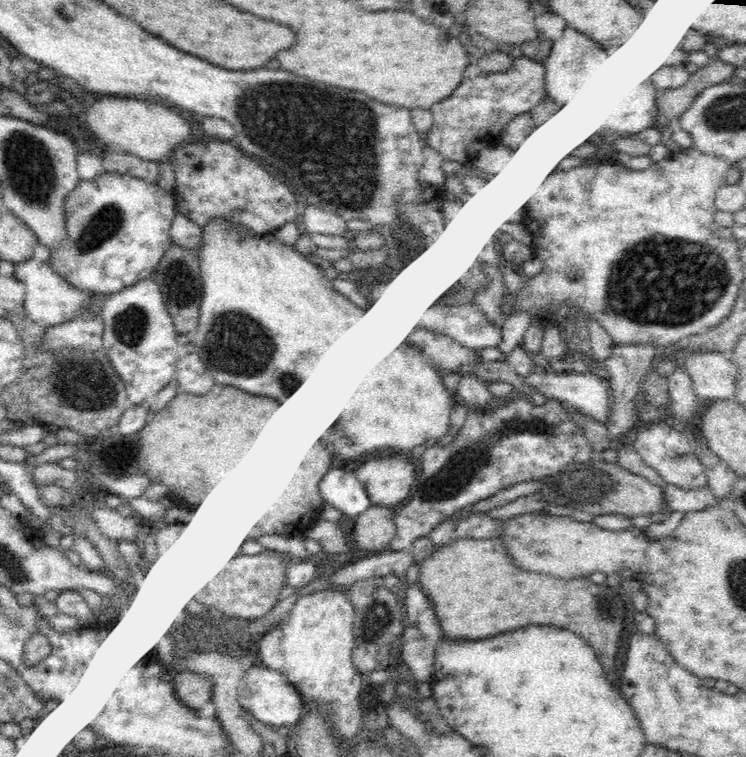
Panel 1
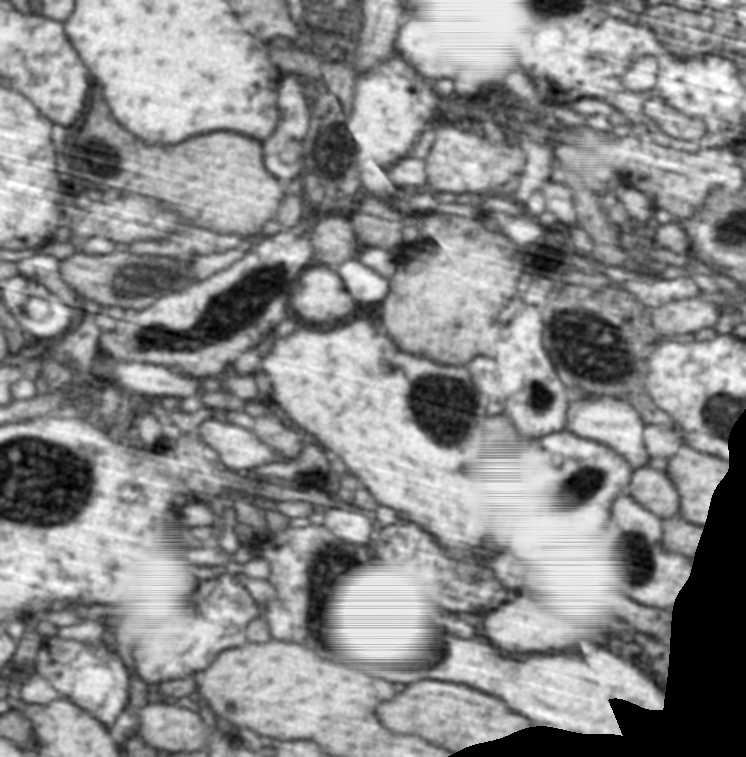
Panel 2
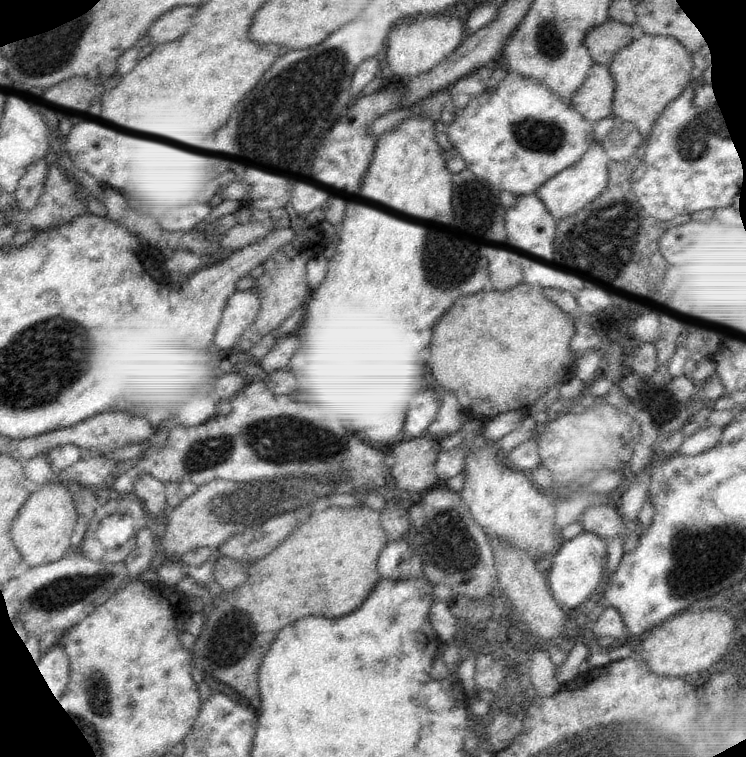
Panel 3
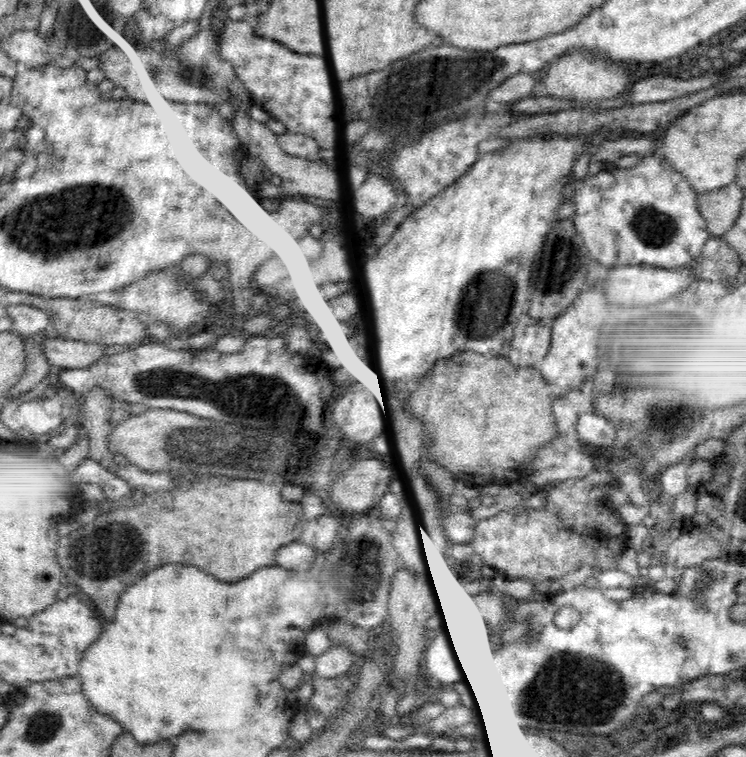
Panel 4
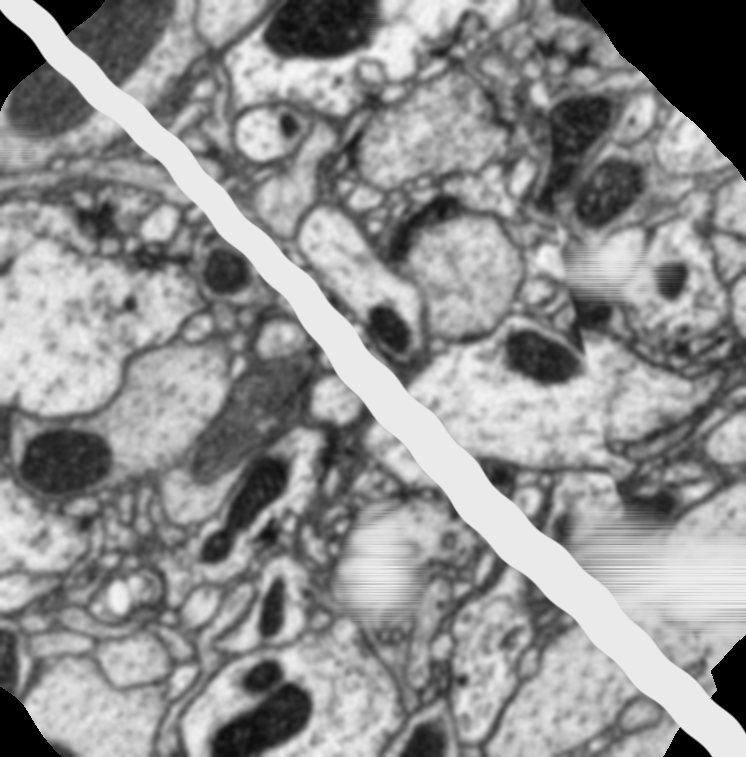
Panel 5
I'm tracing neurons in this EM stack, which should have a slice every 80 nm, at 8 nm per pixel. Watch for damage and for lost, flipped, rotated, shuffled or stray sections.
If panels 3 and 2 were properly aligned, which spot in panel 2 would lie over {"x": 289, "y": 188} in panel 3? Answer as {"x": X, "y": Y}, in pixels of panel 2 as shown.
{"x": 325, "y": 539}

